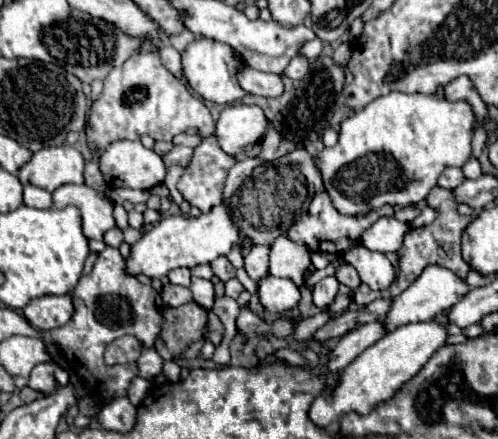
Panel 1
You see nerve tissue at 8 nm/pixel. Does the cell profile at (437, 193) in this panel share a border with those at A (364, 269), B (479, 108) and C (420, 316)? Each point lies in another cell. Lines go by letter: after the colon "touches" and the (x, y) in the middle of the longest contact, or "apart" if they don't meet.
A: touches (379, 290)
B: apart
C: touches (421, 273)

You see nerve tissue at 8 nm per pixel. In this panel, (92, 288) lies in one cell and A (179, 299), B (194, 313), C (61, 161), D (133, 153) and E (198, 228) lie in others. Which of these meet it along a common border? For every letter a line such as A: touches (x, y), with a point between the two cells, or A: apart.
A: touches (162, 301)
B: touches (160, 327)
C: apart
D: apart
E: touches (127, 269)

